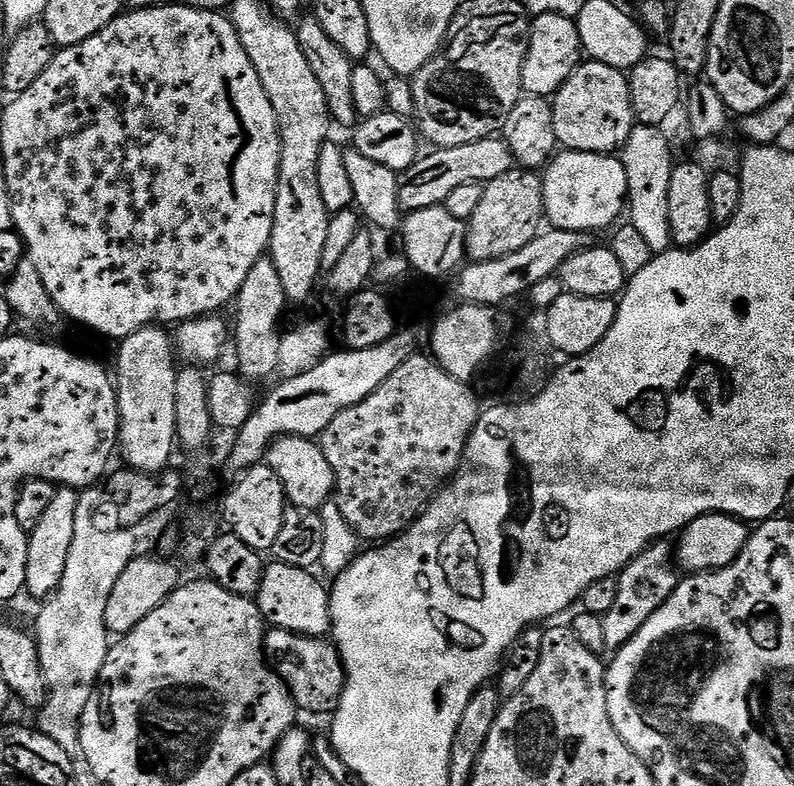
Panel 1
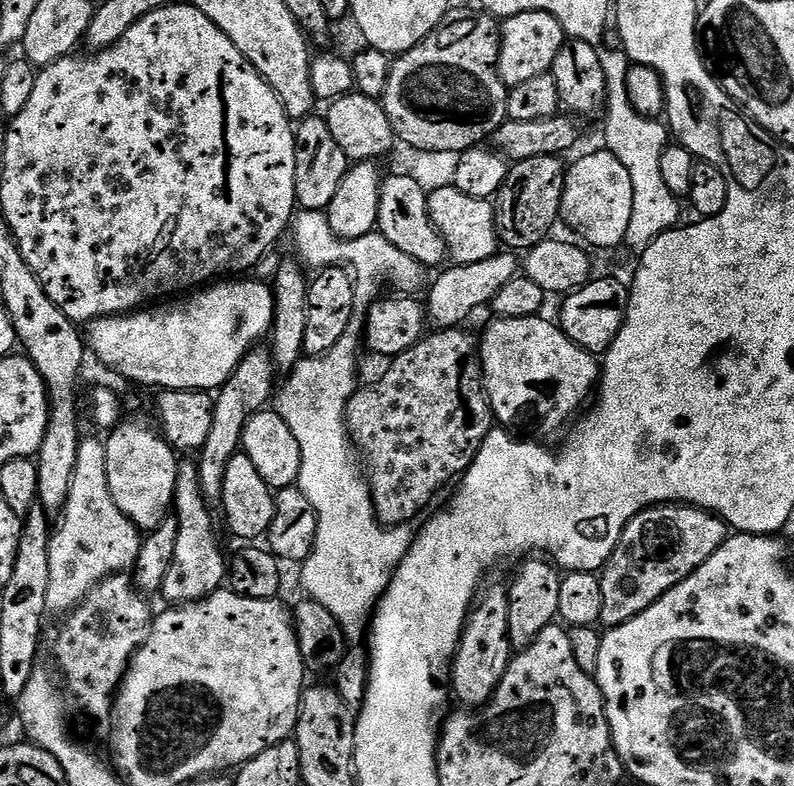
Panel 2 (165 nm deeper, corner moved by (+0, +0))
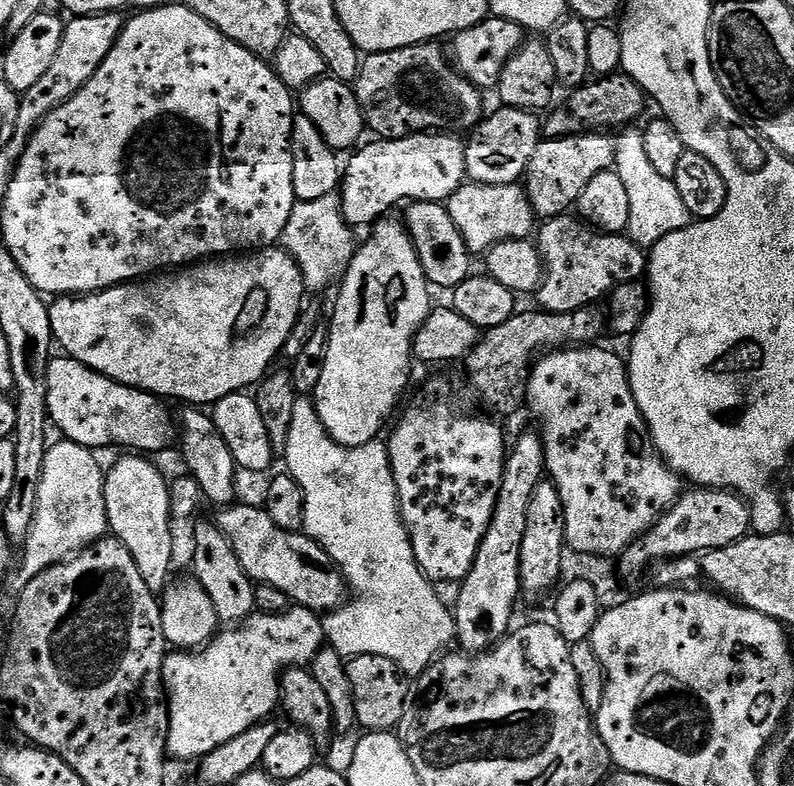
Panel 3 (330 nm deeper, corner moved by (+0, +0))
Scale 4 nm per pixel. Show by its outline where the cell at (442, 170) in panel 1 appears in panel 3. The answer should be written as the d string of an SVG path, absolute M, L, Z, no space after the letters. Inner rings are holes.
M623 74L601 76L591 82L581 84L579 88L569 91L567 95L564 104L558 105L559 103L557 103L547 113L548 120L546 116L543 121L542 132L549 140L567 136L584 136L588 132L612 130L608 128L620 130L625 126L635 125L636 119L644 112L644 104L646 105L644 91L638 86L638 82L634 82L634 78Z

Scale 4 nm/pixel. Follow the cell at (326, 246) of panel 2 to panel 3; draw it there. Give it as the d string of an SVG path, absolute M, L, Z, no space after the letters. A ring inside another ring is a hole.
M323 200L297 202L290 214L290 222L286 222L286 230L281 236L282 246L294 257L309 293L324 290L331 282L337 283L348 271L355 256L356 241L354 242L352 236L353 231L344 220L339 207L324 207L328 206Z

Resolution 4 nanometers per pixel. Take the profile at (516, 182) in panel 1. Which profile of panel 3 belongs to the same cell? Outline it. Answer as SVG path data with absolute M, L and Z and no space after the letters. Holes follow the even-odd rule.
M603 131L557 140L541 139L538 150L534 150L534 158L530 158L530 166L522 177L522 187L528 195L532 211L541 221L565 215L577 203L590 180L599 172L611 169L615 162L615 139Z

